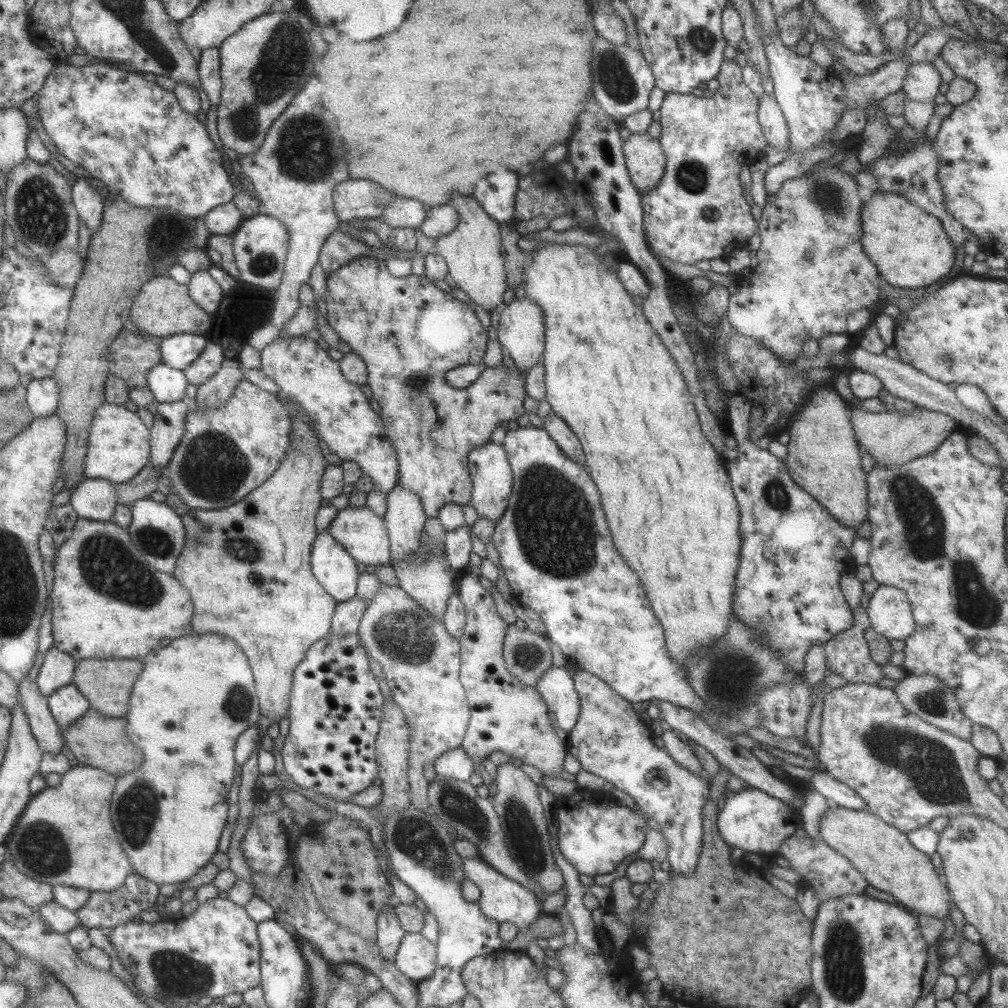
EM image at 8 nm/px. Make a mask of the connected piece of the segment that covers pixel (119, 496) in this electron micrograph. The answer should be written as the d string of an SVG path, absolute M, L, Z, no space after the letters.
M147 462L133 478L121 484L114 484L116 501L122 505L130 506L133 501L151 498L151 492L157 490L157 478L162 470L151 468L151 462Z

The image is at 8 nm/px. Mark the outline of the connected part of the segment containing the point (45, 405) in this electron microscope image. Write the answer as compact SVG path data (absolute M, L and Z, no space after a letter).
M51 377L24 381L26 385L25 404L34 418L45 418L56 412L59 401L59 386Z

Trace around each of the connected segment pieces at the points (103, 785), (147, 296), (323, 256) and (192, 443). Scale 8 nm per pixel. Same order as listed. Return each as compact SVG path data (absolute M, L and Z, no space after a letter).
M77 763L62 775L57 787L32 795L7 842L12 863L21 875L51 887L71 886L91 893L120 888L134 870L109 820L113 784L111 774Z
M157 275L143 283L134 297L129 320L139 331L152 338L169 337L181 332L203 334L211 328L211 316L199 308L188 296L186 286L174 282L167 275Z
M335 229L321 245L318 264L329 277L337 268L357 257L373 257L376 252L361 240Z
M245 379L237 382L237 386L234 388L234 394L224 404L212 408L212 410L203 411L193 410L193 406L195 405L190 402L188 406L189 411L187 411L187 417L185 417L185 430L183 431L183 435L181 435L181 440L177 443L167 466L163 469L171 483L172 493L177 494L188 508L217 510L239 502L244 496L247 496L253 488L257 488L259 484L263 484L263 482L277 470L277 466L279 466L279 462L285 458L285 454L291 450L291 447L289 447L293 444L293 441L291 441L291 419L289 419L289 415L287 415L284 406L278 401L277 395L273 395Z

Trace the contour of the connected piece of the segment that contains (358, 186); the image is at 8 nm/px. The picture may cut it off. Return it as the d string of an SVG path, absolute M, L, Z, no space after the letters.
M348 178L333 187L333 212L340 222L351 218L377 218L395 195L379 188L371 180Z

